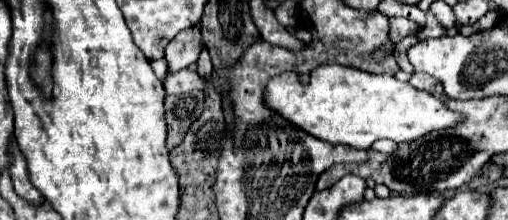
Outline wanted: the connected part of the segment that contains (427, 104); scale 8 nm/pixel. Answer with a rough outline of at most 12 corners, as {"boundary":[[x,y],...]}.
{"boundary":[[393,75],[273,77],[265,105],[317,139],[371,149],[463,121]]}

